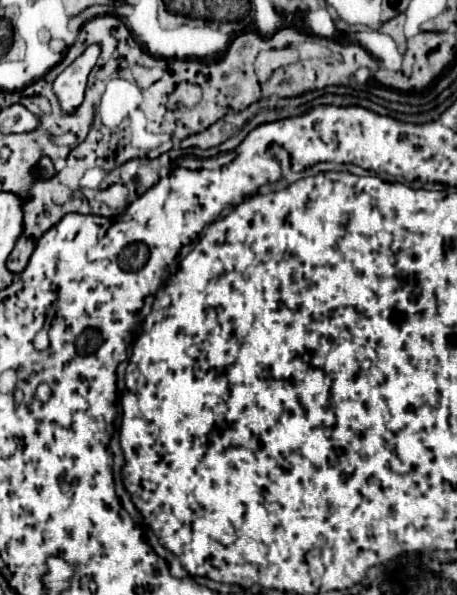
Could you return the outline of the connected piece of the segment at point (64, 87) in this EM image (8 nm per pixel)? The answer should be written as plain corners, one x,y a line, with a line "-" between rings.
88,46
82,56
78,56
58,78
56,78
56,96
62,112
72,114
84,100
84,90
88,82
88,74
92,72
100,48

